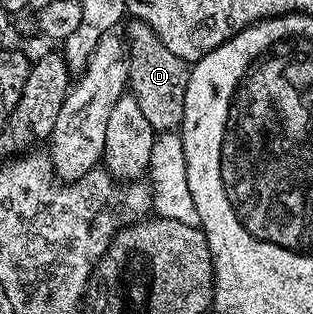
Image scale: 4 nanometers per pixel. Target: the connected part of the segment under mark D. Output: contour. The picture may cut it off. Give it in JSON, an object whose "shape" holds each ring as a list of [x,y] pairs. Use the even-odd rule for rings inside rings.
{"shape":[[[130,19],[125,22],[125,29],[126,53],[130,56],[128,85],[132,95],[140,103],[140,111],[144,111],[144,119],[152,123],[155,134],[181,130],[184,119],[184,95],[188,91],[191,66],[176,55],[172,55],[172,51],[168,51],[168,47],[160,43],[156,31],[152,31],[148,23]]]}

